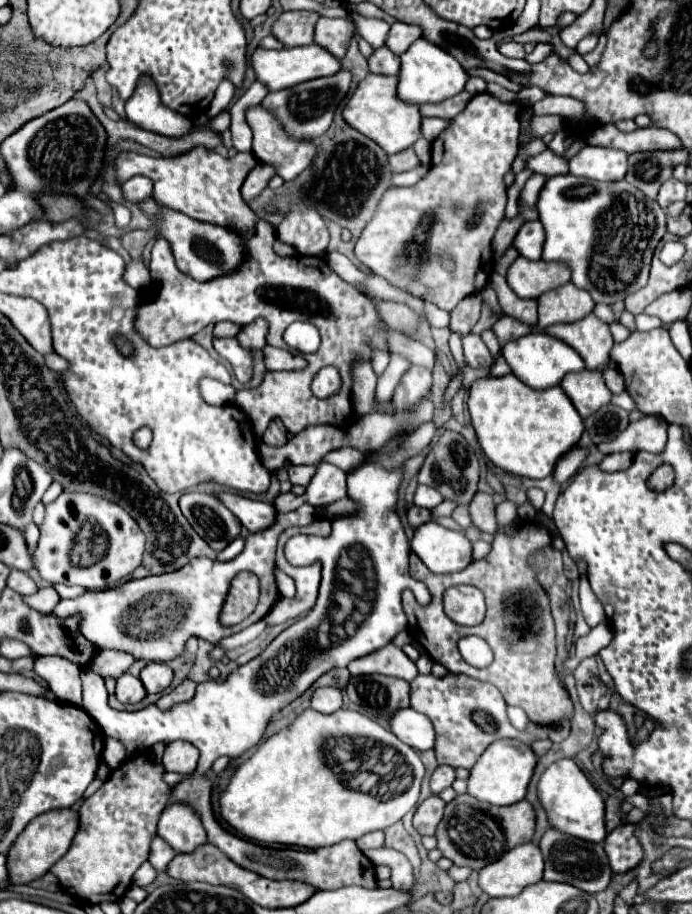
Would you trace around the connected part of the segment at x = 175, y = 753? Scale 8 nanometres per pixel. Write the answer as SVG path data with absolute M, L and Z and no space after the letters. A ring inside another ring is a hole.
M173 741L165 745L165 753L163 753L165 771L191 775L197 769L197 759L199 759L197 747L187 741Z

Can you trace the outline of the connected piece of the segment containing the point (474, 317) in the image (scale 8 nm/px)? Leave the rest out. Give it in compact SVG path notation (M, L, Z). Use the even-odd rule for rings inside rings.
M479 294L466 297L450 313L449 329L452 332L458 332L462 337L471 332L480 318L483 300Z

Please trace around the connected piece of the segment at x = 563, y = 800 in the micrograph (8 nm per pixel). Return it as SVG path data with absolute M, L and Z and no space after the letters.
M559 759L547 771L541 775L539 785L539 799L549 815L549 825L575 835L579 839L587 839L593 843L601 843L607 835L605 831L605 801L603 795L591 785L591 781L585 777L585 773L579 769L579 765L573 759Z

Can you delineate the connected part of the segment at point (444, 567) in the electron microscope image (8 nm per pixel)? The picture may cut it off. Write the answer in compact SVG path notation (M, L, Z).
M433 521L415 529L411 551L417 553L433 573L461 571L473 561L471 541L461 531L447 529Z

